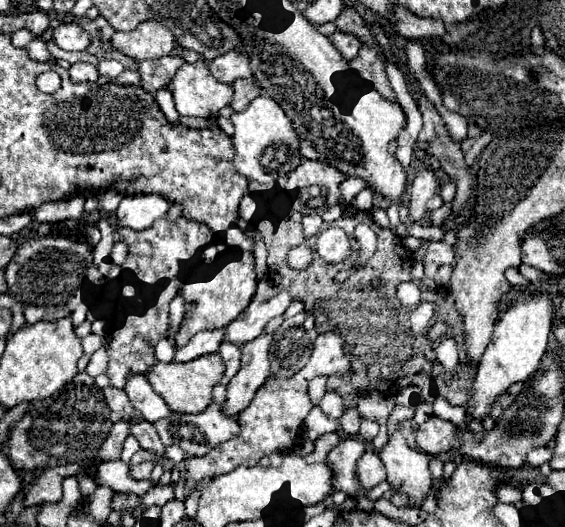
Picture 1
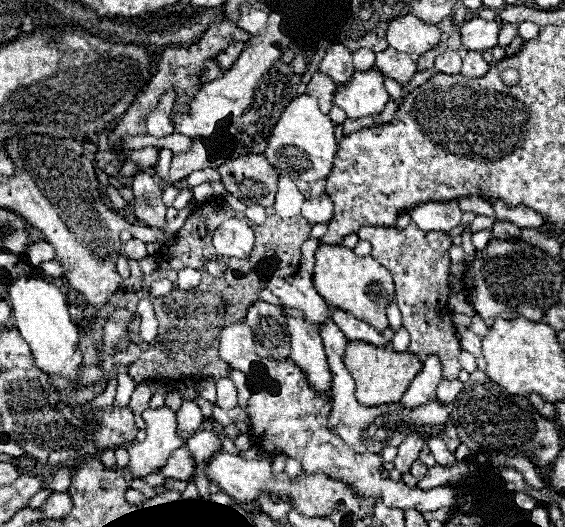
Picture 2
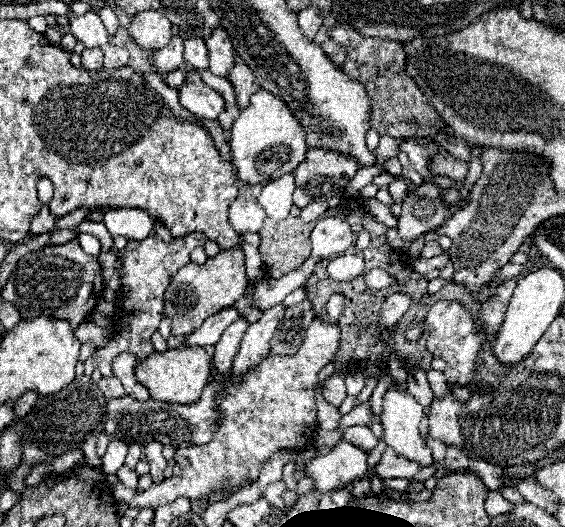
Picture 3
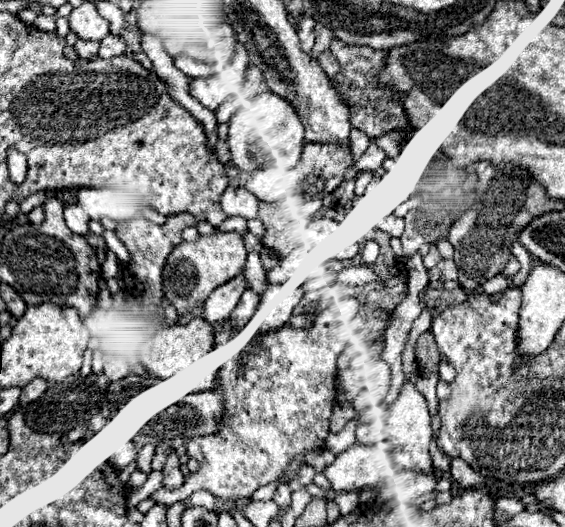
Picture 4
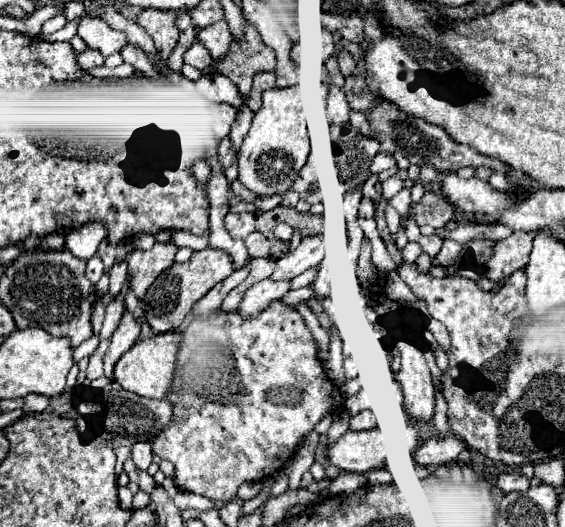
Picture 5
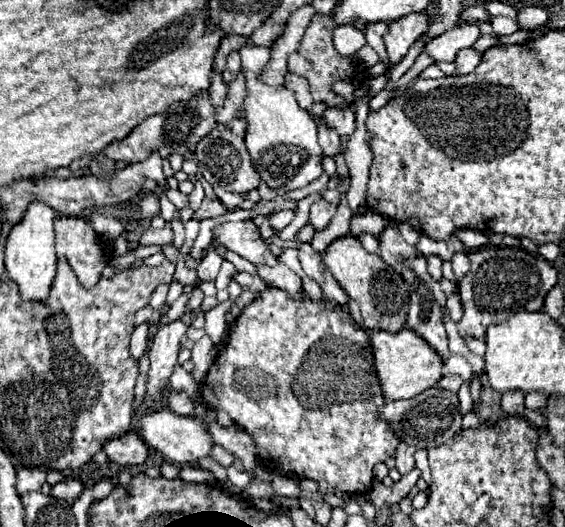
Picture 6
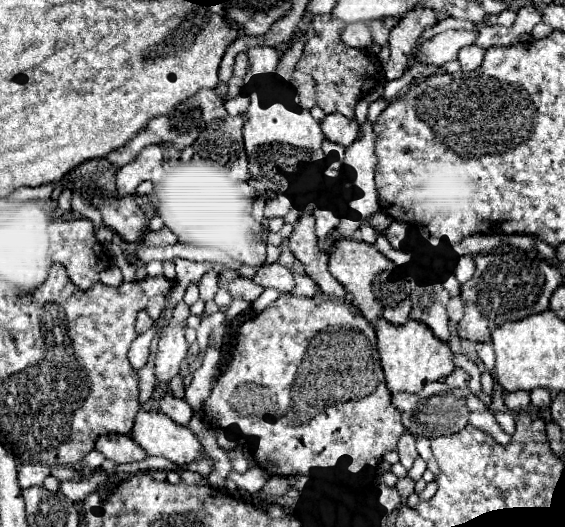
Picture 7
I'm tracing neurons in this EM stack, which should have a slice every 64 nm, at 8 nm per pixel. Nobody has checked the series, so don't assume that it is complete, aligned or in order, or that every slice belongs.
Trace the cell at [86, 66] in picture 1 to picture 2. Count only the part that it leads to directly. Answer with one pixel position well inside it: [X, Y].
[474, 66]

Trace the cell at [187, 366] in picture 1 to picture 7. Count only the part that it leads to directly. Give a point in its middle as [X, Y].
[412, 356]

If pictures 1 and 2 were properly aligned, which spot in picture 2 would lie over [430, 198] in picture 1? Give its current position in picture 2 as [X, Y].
[138, 194]

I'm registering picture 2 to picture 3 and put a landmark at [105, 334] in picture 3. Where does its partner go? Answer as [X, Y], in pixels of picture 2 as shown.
[457, 331]

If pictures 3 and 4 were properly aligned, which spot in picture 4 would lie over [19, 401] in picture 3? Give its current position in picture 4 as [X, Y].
[22, 389]

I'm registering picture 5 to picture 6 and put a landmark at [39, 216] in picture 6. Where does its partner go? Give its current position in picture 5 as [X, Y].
[547, 230]

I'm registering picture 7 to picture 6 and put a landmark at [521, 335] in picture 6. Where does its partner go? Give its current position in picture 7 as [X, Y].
[526, 338]

